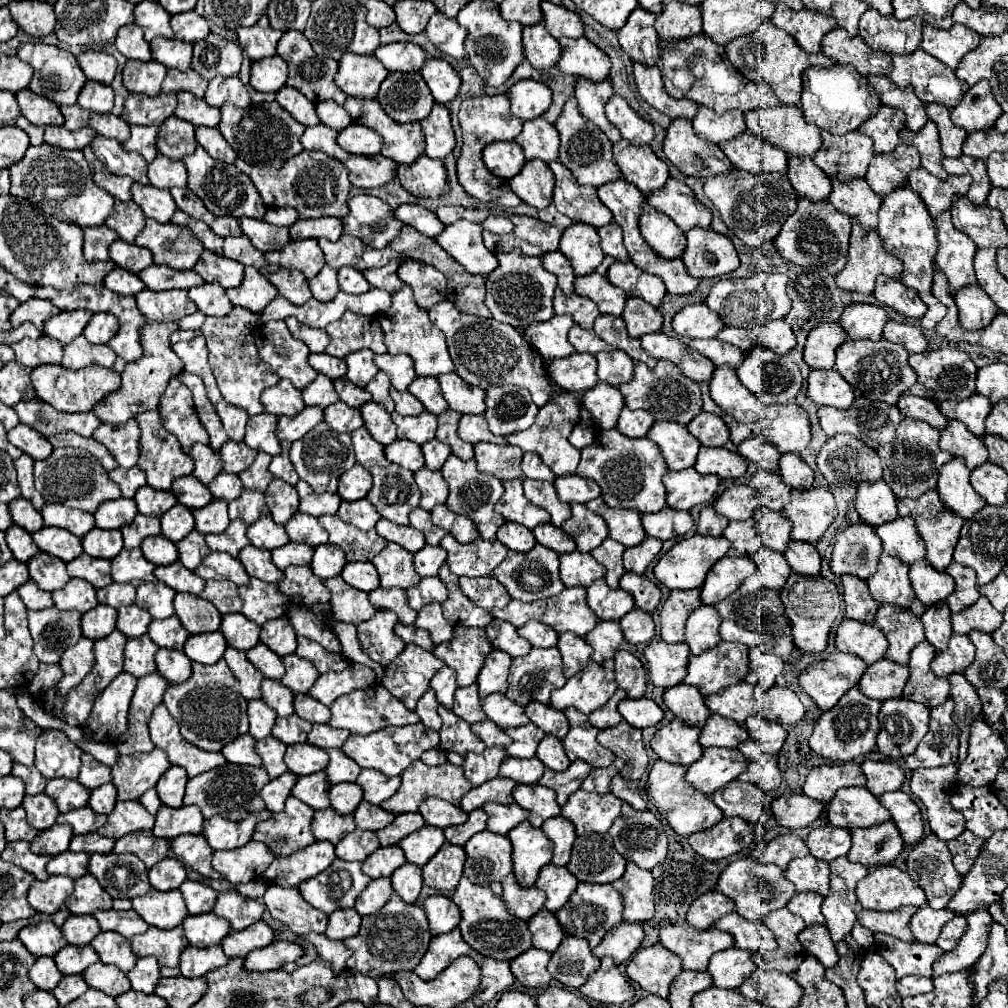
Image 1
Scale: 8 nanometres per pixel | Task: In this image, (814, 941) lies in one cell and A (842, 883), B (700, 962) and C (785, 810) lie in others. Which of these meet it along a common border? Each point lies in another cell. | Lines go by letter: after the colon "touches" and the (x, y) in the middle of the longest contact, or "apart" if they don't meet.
A: touches (829, 932)
B: apart
C: apart

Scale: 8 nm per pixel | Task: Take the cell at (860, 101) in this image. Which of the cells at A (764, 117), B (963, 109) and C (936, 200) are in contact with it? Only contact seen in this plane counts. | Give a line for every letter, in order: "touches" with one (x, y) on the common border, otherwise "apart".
A: touches (807, 121)
B: apart
C: apart

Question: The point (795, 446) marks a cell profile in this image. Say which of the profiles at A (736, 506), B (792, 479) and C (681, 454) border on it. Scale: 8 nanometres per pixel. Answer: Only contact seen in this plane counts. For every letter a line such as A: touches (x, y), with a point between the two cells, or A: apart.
A: apart
B: touches (790, 452)
C: apart

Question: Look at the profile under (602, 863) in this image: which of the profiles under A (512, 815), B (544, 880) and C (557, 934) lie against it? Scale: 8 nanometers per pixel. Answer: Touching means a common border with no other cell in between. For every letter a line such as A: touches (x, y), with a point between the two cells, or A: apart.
A: apart
B: touches (572, 874)
C: apart

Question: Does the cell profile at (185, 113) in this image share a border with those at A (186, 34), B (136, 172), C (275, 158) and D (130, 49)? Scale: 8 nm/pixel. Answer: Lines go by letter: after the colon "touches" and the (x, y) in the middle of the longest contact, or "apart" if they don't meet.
A: apart
B: apart
C: touches (219, 117)
D: apart

